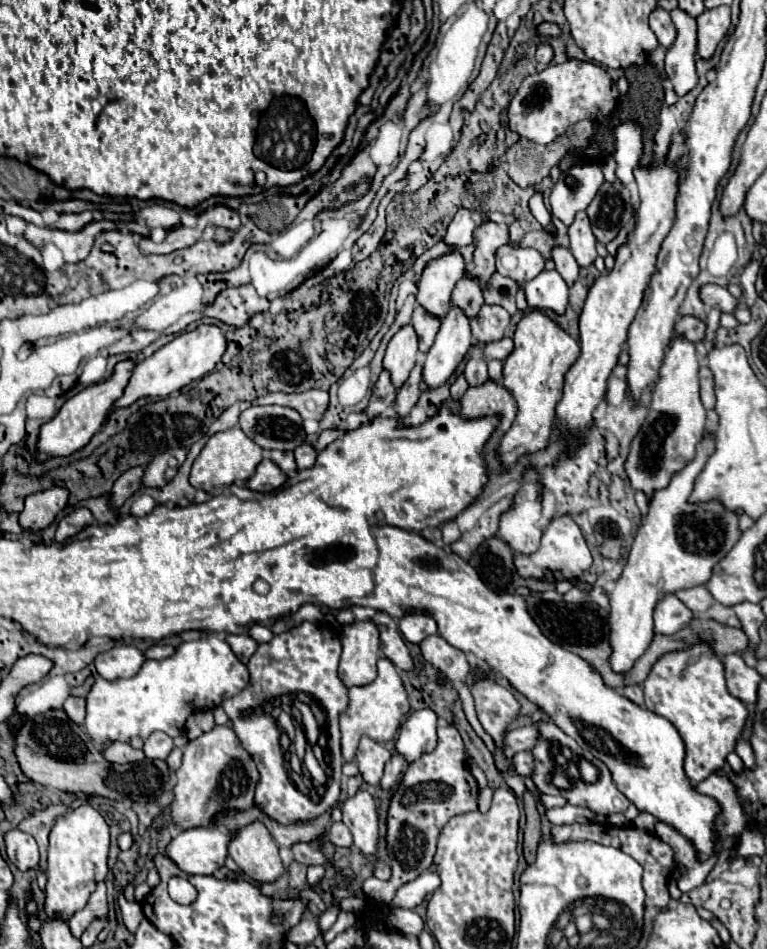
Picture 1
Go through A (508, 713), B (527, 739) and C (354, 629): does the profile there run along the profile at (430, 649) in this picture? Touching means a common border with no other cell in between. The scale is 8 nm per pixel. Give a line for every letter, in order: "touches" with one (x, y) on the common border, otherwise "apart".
A: touches (480, 721)
B: touches (504, 754)
C: apart

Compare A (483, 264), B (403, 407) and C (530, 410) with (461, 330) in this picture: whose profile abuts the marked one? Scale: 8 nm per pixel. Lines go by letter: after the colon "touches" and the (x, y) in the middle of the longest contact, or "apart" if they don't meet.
A: apart
B: touches (422, 373)
C: apart

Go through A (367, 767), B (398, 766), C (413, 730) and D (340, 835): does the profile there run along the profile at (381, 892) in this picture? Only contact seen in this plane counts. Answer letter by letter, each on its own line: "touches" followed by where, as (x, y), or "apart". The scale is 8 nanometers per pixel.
A: apart
B: touches (400, 777)
C: touches (428, 751)
D: apart

